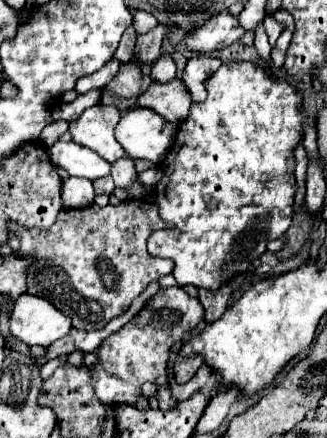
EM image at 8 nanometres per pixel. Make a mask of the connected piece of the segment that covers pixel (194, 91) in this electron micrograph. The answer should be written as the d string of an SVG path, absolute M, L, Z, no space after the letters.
M193 56L183 72L183 80L193 96L195 102L203 102L205 100L205 80L209 74L213 74L217 68L221 66L219 58L213 56Z

